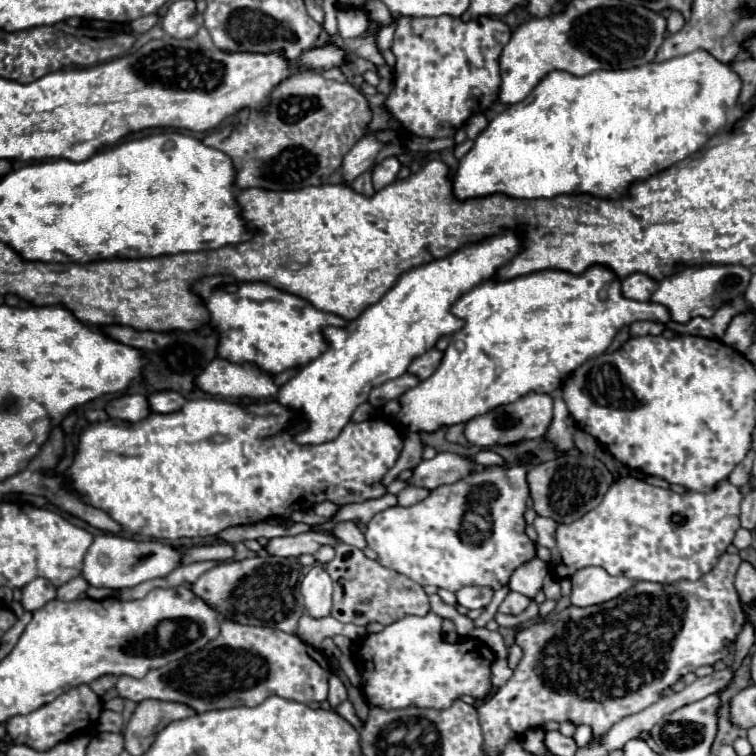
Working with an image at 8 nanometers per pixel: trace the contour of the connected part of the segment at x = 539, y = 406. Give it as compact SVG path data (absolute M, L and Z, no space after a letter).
M528 393L526 397L492 409L482 417L474 417L466 423L466 439L478 447L494 447L494 445L510 445L520 443L524 439L538 439L546 433L552 421L552 397L546 393Z

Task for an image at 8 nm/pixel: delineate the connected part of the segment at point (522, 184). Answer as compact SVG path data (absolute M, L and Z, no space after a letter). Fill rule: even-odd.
M702 49L688 53L688 55L682 55L682 57L674 57L670 61L646 63L646 65L640 65L640 67L634 67L634 69L618 69L618 71L598 69L598 71L592 71L584 77L576 77L576 75L566 73L566 71L552 71L534 87L534 91L524 101L510 105L496 119L492 119L490 125L478 135L478 139L474 141L474 147L462 157L462 161L458 165L458 171L456 171L456 177L454 177L454 195L458 199L486 197L486 195L492 195L492 193L504 193L504 195L520 197L520 199L540 199L540 197L552 199L556 195L570 195L570 193L590 193L590 195L610 197L610 199L622 197L634 181L648 179L650 175L690 157L712 135L724 131L724 127L728 123L730 107L738 105L740 89L742 89L742 81L738 77L738 73L734 73L730 65L720 63L718 59L710 57L710 53L702 53Z

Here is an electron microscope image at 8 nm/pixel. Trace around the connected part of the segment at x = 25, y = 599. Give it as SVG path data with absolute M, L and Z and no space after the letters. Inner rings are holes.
M42 577L30 581L22 589L22 605L26 611L36 611L44 607L48 601L52 601L54 597L56 597L56 587Z

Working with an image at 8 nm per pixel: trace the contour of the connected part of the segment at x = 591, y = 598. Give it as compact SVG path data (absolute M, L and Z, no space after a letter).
M602 567L578 569L572 575L572 605L588 607L596 603L606 603L634 585L628 577L612 577Z

